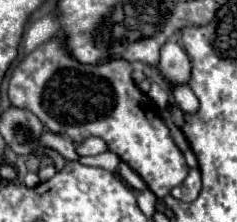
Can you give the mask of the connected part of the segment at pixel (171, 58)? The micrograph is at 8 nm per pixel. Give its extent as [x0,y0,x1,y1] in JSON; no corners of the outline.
[159,41,191,87]

